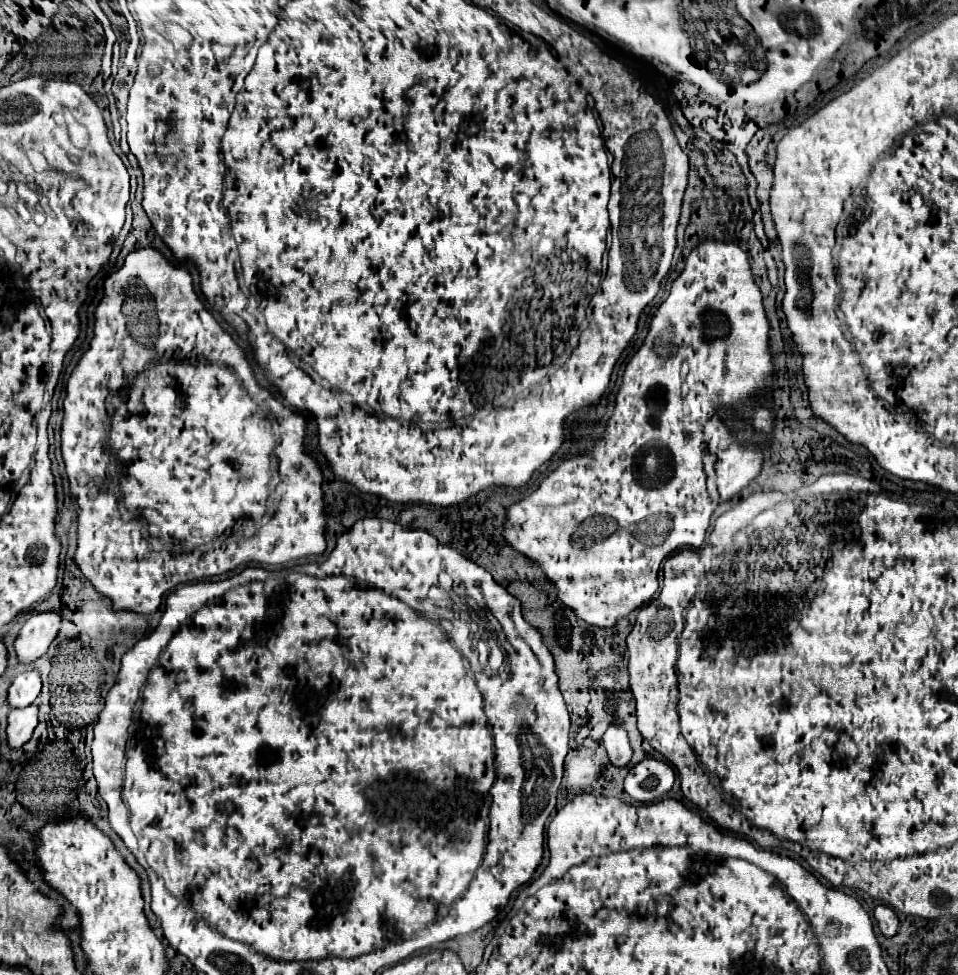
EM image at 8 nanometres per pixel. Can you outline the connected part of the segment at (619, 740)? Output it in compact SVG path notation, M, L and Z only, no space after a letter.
M612 723L606 733L604 733L604 747L608 751L608 759L614 767L626 767L630 763L632 757L632 749L628 743L628 735L626 731L618 725Z

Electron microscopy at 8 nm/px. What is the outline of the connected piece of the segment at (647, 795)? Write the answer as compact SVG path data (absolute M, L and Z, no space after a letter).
M644 759L630 769L624 789L638 803L654 803L672 789L674 779L674 769L668 763Z

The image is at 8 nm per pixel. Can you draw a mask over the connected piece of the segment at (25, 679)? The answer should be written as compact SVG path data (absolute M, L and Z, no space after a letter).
M26 671L20 673L12 685L8 687L8 705L10 709L22 709L34 703L34 699L40 693L40 677L36 671Z

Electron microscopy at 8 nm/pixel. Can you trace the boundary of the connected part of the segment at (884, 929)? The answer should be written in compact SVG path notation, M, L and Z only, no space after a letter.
M878 905L874 909L874 917L876 917L876 923L878 923L878 929L884 937L894 937L896 935L896 929L898 929L898 917L894 913L894 909L886 907L886 905Z

